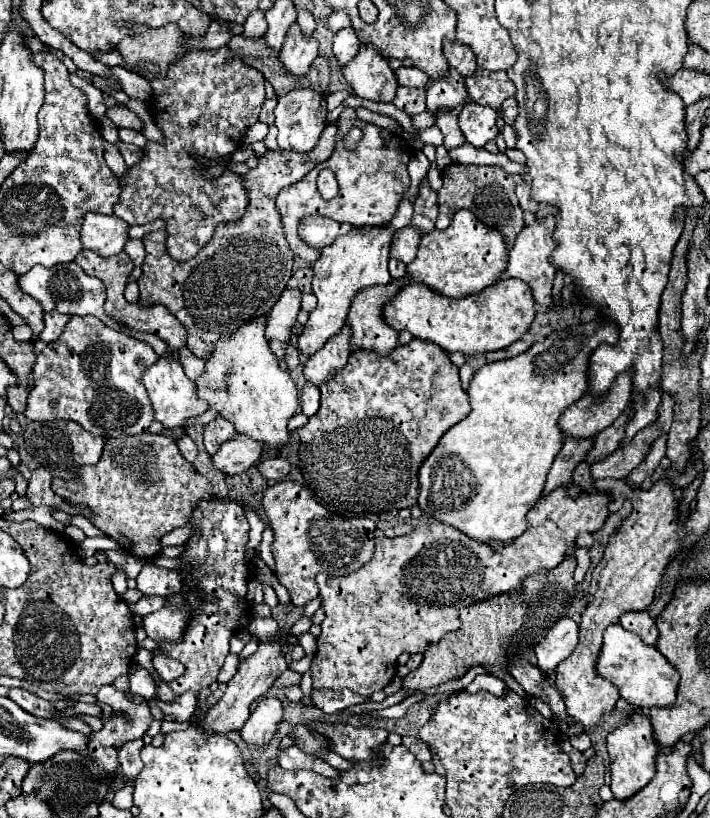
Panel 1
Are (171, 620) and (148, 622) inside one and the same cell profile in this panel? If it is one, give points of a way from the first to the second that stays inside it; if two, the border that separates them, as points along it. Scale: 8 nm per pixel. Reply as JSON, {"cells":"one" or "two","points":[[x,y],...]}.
{"cells":"one","points":[[159,617]]}

